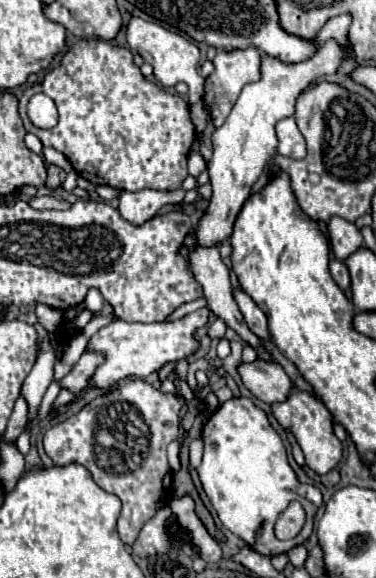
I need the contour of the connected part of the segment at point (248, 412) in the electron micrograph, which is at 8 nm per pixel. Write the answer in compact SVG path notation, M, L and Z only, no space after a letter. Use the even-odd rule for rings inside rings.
M244 396L226 400L206 420L202 440L204 456L198 466L198 476L226 530L240 536L248 546L264 556L284 554L308 540L316 510L322 504L322 494L316 486L298 482L292 466L288 464L282 438L270 426L268 416L260 406ZM292 500L298 500L304 506L306 522L296 538L282 542L274 534L274 524Z

